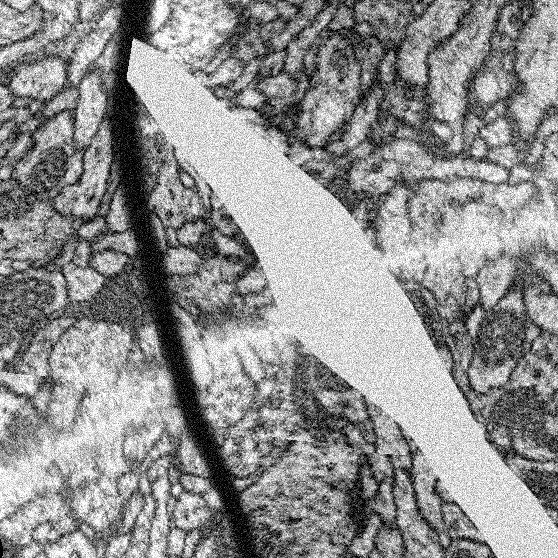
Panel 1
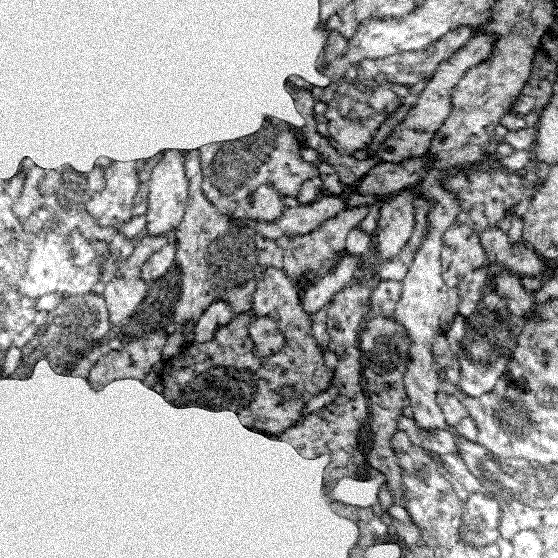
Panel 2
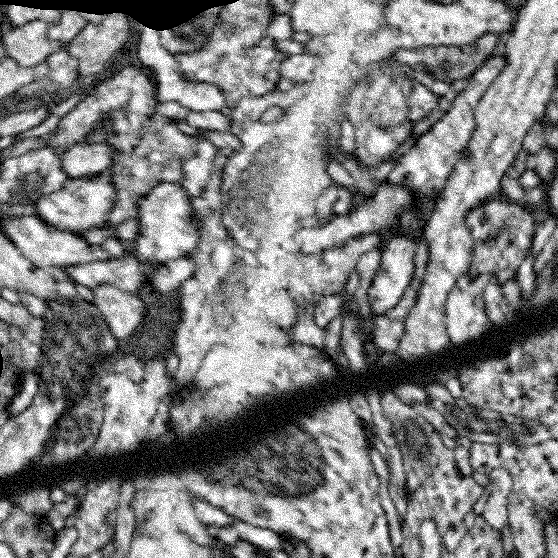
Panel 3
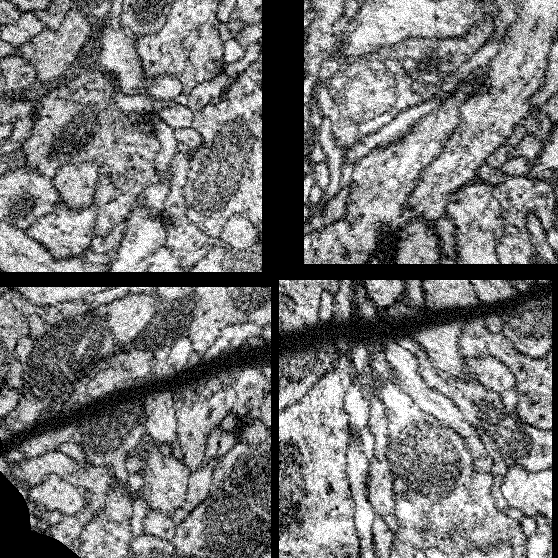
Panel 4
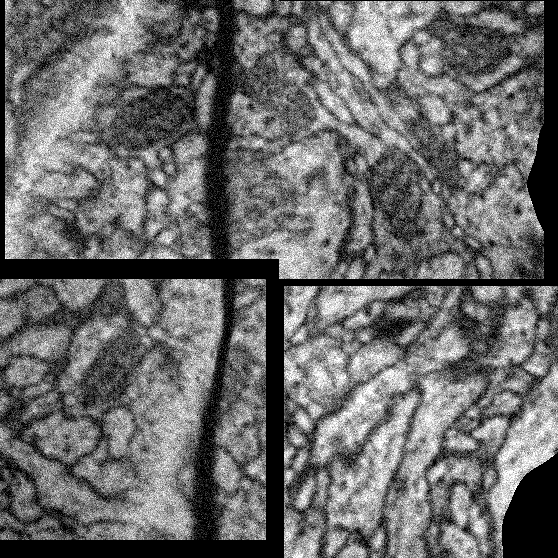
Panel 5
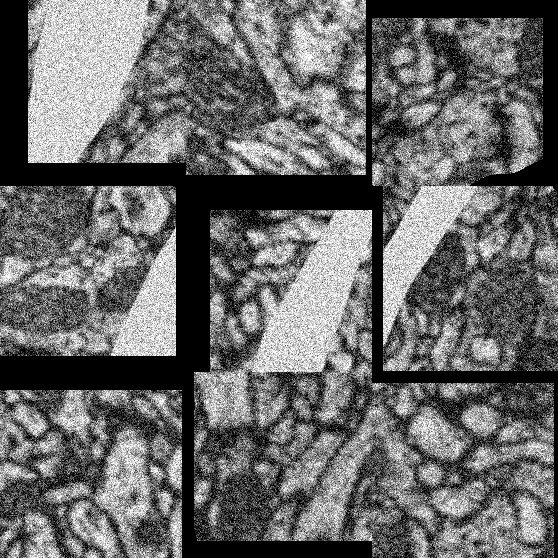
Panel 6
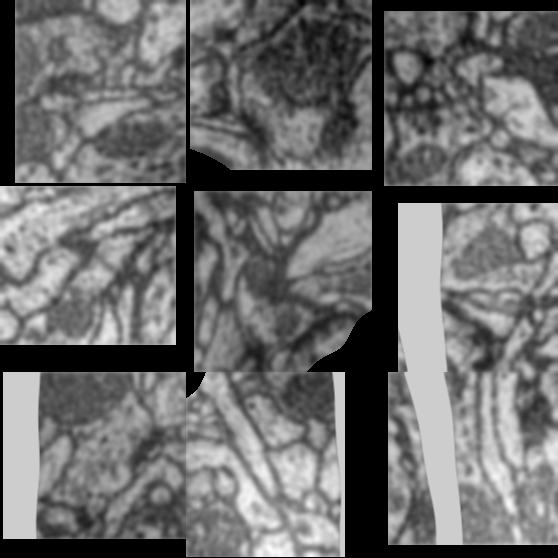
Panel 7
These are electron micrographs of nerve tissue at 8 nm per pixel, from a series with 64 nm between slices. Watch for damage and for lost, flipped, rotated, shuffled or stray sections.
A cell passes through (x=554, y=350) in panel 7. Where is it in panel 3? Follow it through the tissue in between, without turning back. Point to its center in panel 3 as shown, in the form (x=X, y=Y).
(x=395, y=273)

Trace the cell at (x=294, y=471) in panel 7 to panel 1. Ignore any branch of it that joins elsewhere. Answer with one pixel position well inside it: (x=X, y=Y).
(x=84, y=199)

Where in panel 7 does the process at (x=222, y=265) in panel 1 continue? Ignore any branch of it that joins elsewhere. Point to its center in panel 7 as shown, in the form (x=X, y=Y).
(x=472, y=258)

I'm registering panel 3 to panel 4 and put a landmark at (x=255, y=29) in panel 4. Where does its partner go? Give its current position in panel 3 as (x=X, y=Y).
(x=321, y=44)

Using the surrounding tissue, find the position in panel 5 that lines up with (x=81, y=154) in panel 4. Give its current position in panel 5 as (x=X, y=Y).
(x=118, y=393)

